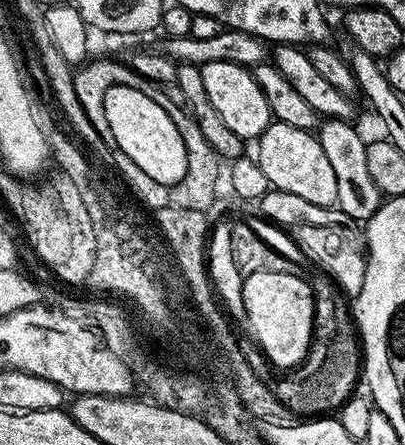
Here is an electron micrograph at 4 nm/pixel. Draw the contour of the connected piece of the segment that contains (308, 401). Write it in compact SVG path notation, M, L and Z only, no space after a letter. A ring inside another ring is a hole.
M322 273L310 276L309 282L315 298L311 348L299 366L280 374L283 376L273 383L273 390L277 401L296 417L327 417L356 394L355 382L361 379L361 340L343 292Z

